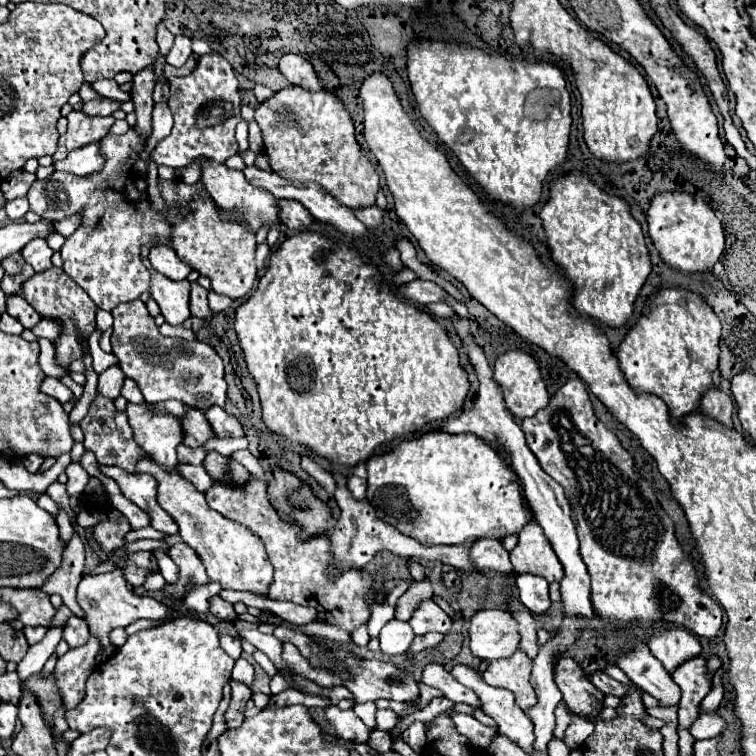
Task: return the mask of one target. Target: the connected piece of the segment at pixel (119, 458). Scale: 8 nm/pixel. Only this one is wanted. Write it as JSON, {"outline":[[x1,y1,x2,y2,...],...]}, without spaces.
{"outline":[[95,396,95,400,91,402,89,414,79,422,85,434,85,448,91,450,97,456,99,464,105,466,119,466,127,472,133,474,133,464,137,460,137,456,141,454,141,448,137,446,137,442,133,440,131,428,127,424,127,414,125,412,117,412,113,406,113,400,103,398,103,396]]}

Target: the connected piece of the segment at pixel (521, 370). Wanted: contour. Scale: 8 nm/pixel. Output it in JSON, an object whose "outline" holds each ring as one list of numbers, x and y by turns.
{"outline":[[513,350,513,352,505,352,503,356,499,356,493,366,493,380,499,384,499,388,503,392,503,400,505,400,507,410,519,420,533,416,539,408,543,408,549,402,547,386,541,378,541,372,539,372,535,360,525,352]]}

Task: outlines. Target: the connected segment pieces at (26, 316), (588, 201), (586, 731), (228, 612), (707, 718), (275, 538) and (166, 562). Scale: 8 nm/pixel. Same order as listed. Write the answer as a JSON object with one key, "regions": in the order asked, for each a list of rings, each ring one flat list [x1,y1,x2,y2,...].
{"regions":[[[17,294,17,296,7,296,7,314,17,318,25,328,33,328,41,318,37,318,37,312,29,306,29,302]],[[571,172,551,182,551,196,541,208,541,220,553,262,571,284,573,310,609,328,625,326,651,272,645,236,629,214,629,206,599,190,585,174]],[[569,712,569,716,571,716,571,724,569,724,563,740,569,748,579,748,593,734,595,724,587,718,581,718,579,714,573,714,573,712]],[[213,596,209,600,209,612,213,618,221,620,221,622,233,622,237,620,237,612,233,610,231,602,225,602,221,596]],[[713,712,713,714,701,714,695,720,695,724,691,726,691,736,695,740,715,738,723,728,725,728,725,720,717,712]],[[249,474,249,480,243,486,227,484,227,482,213,482,207,490,207,504,223,514,229,520,237,520,253,530,265,542,267,556,275,568,273,582,269,584,269,598,271,600,289,600,293,604,307,604,317,610,315,622,341,628,345,632,353,632,359,626,369,622,369,610,373,594,377,592,377,580,371,572,363,568,351,568,347,572,329,574,329,568,335,566,333,552,331,552,331,538,329,534,309,536,301,540,301,526,293,522,285,522,273,504,267,498,267,480,259,480,257,476]],[[157,548,157,550,153,550,153,556,157,558,159,572,163,574,163,578,165,578,169,584,177,582,177,566,175,566,175,562,167,556,167,552,165,552,163,548]]]}

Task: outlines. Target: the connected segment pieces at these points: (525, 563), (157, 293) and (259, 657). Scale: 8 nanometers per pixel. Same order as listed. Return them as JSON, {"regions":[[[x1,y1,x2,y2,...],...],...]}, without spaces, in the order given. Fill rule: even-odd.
{"regions":[[[537,522,527,524,519,532,519,542,511,552,511,564,517,574,537,574,547,582,559,582,563,576,561,562,557,560,551,544,545,540]],[[151,268,151,296,157,300,161,314,169,324,181,324,189,312,189,280,175,282]],[[257,650,257,652,253,654,253,658,255,658,255,662,257,662,257,664,259,664,259,666,269,674,269,676,275,676,275,674,277,674,275,664,273,664,273,662,263,654,263,652,259,652,259,650]]]}

